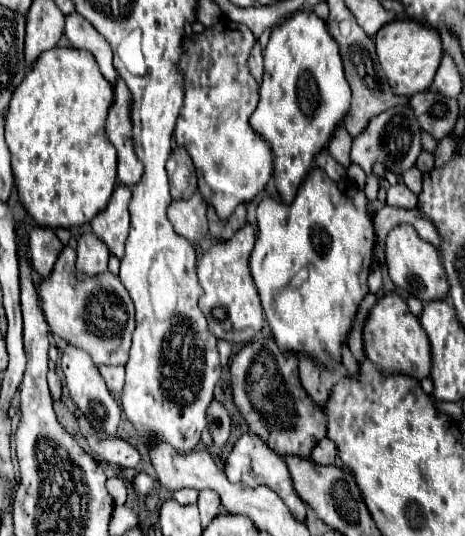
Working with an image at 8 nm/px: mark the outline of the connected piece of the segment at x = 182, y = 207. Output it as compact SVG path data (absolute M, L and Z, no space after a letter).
M195 193L187 201L173 201L167 209L167 219L171 221L175 233L189 239L197 249L201 237L207 235L207 203L201 193Z

